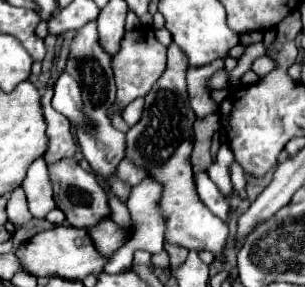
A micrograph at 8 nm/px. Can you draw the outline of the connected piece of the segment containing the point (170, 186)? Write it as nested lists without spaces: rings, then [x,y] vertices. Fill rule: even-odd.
[[[171,43],[167,51],[167,69],[153,85],[151,93],[145,97],[145,113],[143,119],[131,127],[127,133],[127,159],[135,161],[139,167],[145,167],[153,179],[163,183],[165,191],[161,195],[159,207],[167,219],[165,239],[187,249],[205,249],[215,255],[215,259],[225,259],[225,243],[227,243],[227,223],[217,219],[197,197],[193,187],[193,171],[191,171],[191,151],[193,151],[193,109],[187,105],[187,59],[185,53]]]

